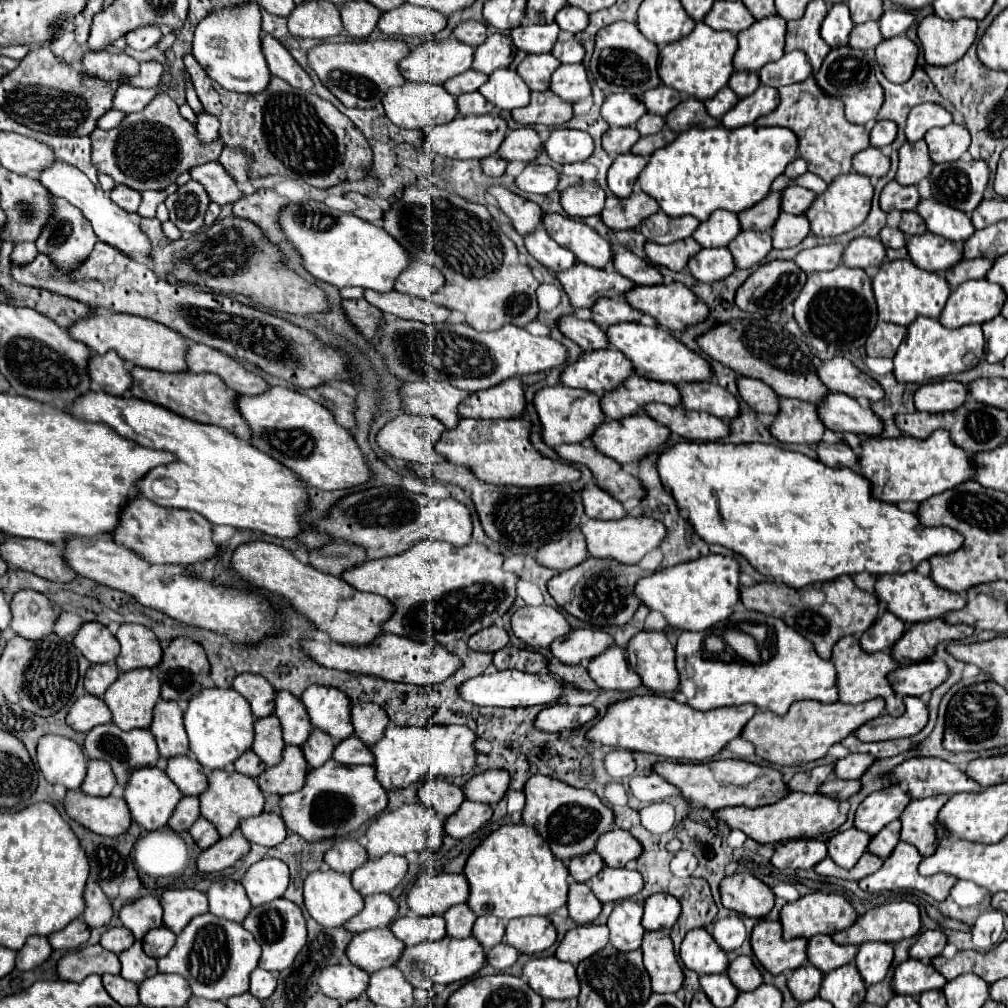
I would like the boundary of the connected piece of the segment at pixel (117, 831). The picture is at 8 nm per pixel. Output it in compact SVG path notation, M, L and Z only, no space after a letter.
M68 790L64 798L64 810L80 826L100 836L120 836L132 822L122 798L92 798L82 790Z

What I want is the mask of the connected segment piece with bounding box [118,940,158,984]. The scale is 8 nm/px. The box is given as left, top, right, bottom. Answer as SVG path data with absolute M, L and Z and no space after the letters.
M136 940L128 950L124 950L118 958L120 958L120 964L122 964L120 976L122 976L124 980L130 980L130 982L140 984L142 980L158 974L158 970L156 970L156 960L144 954L142 944L140 944L138 940Z

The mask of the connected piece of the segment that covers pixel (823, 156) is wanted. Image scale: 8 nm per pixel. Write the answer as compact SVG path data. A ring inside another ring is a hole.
M810 76L804 82L778 88L780 104L768 116L756 120L758 126L784 126L790 128L798 138L798 154L808 162L808 170L818 174L826 184L836 176L850 172L852 156L870 146L868 132L864 126L852 124L844 116L842 102L834 96L826 96L816 80Z

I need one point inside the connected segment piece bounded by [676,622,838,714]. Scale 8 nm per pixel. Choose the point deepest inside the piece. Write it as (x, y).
(798, 673)

